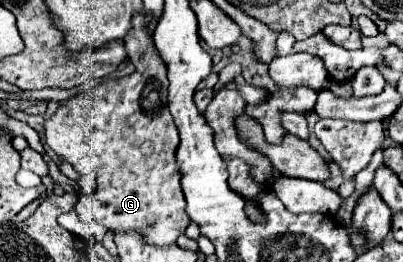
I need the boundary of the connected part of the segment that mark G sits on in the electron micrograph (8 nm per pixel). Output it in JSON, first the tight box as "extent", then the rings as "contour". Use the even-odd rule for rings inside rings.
{"extent":[44,16,190,246],"contour":[[[134,16],[132,30],[124,38],[126,56],[136,66],[134,74],[118,78],[118,80],[106,80],[100,86],[96,86],[92,92],[78,94],[58,108],[58,112],[46,122],[44,134],[46,144],[72,168],[84,176],[88,172],[96,174],[98,188],[90,196],[90,206],[94,218],[108,226],[112,232],[126,232],[136,230],[144,236],[144,242],[150,242],[152,246],[168,246],[174,244],[178,236],[182,236],[190,224],[190,218],[186,214],[186,202],[180,188],[180,170],[174,162],[176,148],[178,148],[178,130],[174,126],[174,120],[168,110],[168,78],[166,78],[166,66],[158,60],[158,50],[152,44],[152,38],[148,36],[148,28],[144,26],[144,18]]]}

